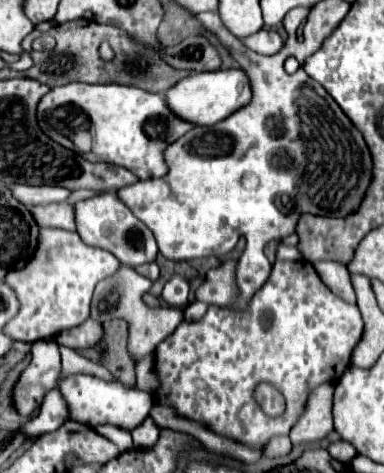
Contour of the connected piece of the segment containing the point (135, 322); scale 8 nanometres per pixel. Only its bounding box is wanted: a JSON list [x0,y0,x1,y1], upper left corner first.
[90,266,178,360]

